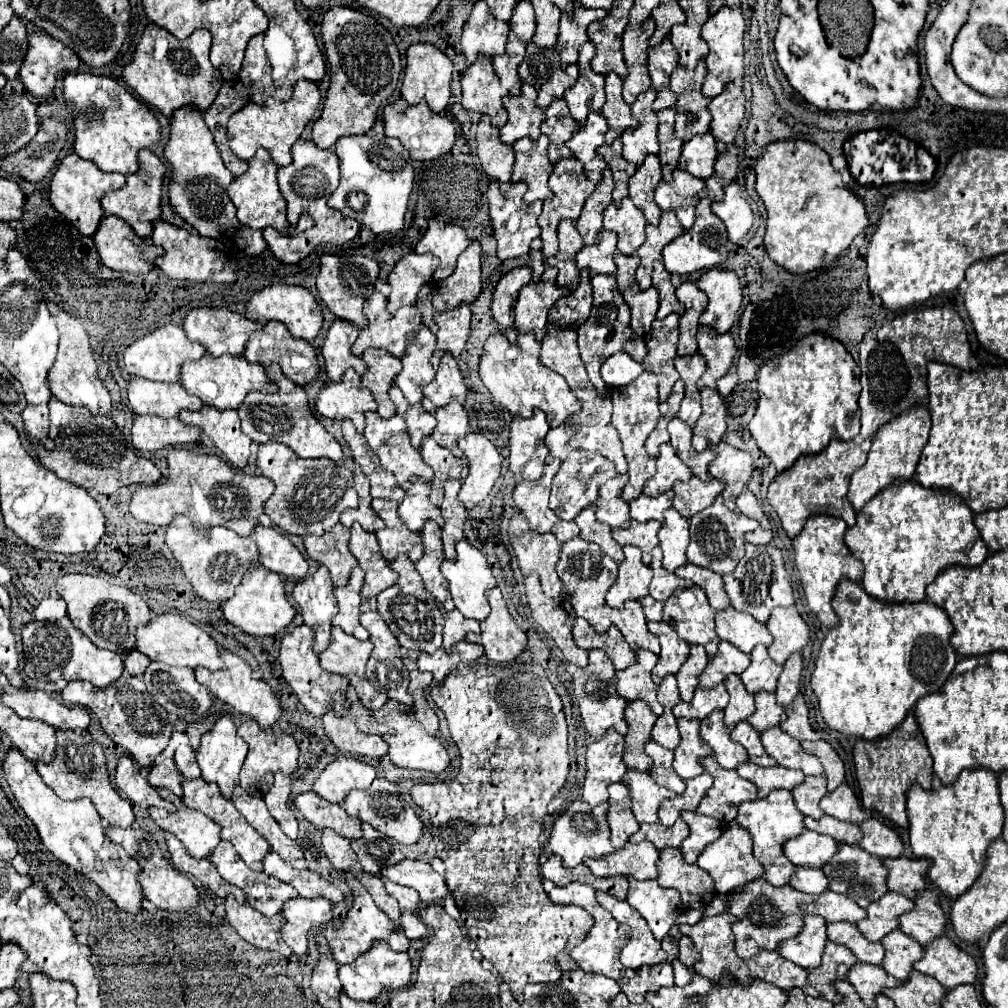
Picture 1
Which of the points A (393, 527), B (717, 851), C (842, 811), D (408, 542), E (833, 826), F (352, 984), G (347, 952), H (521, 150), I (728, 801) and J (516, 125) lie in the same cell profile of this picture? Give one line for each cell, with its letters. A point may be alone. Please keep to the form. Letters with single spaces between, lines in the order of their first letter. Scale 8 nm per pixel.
A D
B
C
E
F
G
H
I
J

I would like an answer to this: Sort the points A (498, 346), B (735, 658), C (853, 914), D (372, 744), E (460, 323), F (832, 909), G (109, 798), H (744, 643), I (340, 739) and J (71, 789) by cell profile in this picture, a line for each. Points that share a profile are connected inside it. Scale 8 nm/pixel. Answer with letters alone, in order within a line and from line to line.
A
B
C F
D I
E
G J
H

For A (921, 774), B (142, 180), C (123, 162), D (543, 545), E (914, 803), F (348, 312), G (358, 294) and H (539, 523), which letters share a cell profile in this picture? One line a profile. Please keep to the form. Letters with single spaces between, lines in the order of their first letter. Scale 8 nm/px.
A
B
C
D
E
F G
H

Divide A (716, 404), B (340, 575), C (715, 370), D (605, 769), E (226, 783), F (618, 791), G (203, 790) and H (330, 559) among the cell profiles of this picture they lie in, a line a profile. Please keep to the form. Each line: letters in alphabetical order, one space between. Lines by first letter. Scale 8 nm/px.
A
B H
C
D
E
F
G

